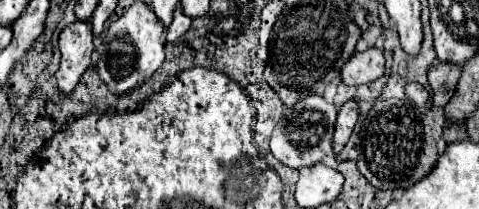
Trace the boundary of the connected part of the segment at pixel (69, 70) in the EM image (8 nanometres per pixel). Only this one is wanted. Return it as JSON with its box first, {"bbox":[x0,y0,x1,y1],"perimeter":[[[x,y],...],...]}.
{"bbox":[56,20,94,94],"perimeter":[[[76,20],[68,24],[58,34],[58,46],[62,52],[62,60],[56,72],[56,80],[58,88],[64,94],[70,94],[70,90],[74,90],[74,86],[80,82],[82,74],[90,66],[90,58],[94,52],[94,34],[90,20]]]}

